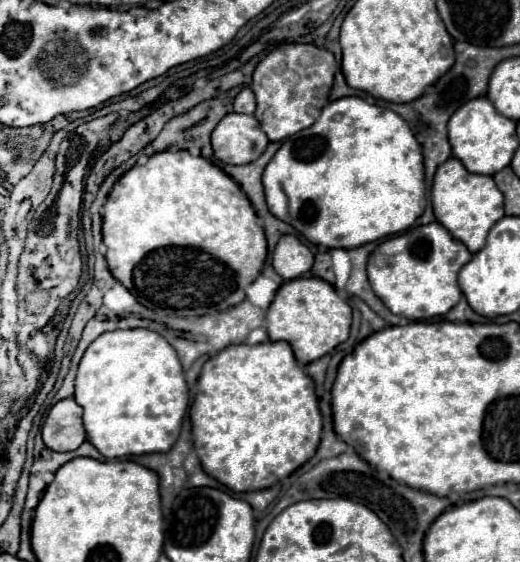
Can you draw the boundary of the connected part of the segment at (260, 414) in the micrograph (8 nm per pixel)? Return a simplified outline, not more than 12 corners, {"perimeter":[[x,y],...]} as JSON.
{"perimeter":[[286,341],[228,345],[190,407],[235,493],[316,453],[314,381]]}

